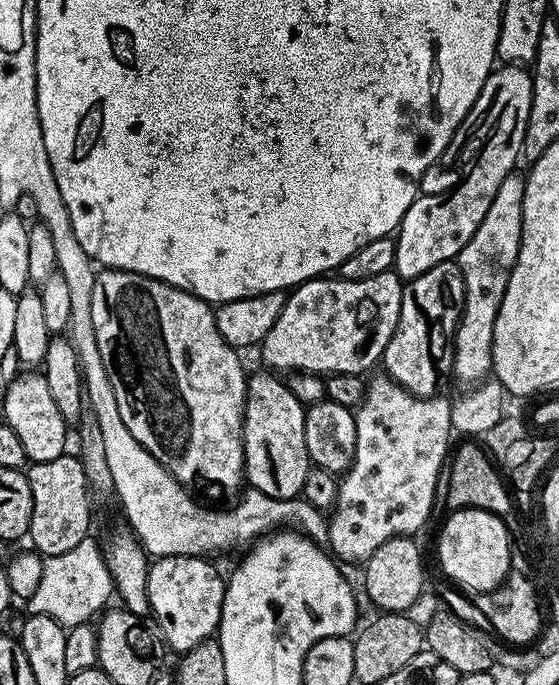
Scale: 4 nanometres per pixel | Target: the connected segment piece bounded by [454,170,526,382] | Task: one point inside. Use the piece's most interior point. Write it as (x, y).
(486, 261)

